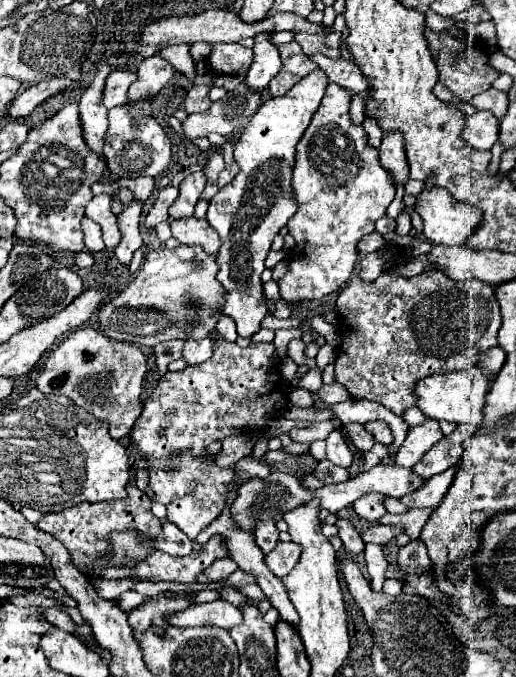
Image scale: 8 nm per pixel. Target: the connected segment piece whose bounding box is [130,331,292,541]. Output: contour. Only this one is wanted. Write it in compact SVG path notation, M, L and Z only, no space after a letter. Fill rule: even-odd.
M218 331L212 333L212 343L214 355L206 363L176 373L166 371L150 397L144 399L142 413L130 431L130 439L152 467L148 487L158 501L166 505L168 521L176 523L192 541L222 513L224 501L228 499L228 485L232 485L232 473L236 473L234 467L220 467L216 461L210 461L208 445L232 435L242 435L244 431L266 431L270 423L282 415L282 409L288 405L288 393L292 391L290 383L284 381L278 363L272 361L272 353L276 351L274 343L250 343L248 347L238 347L236 343L226 341Z

